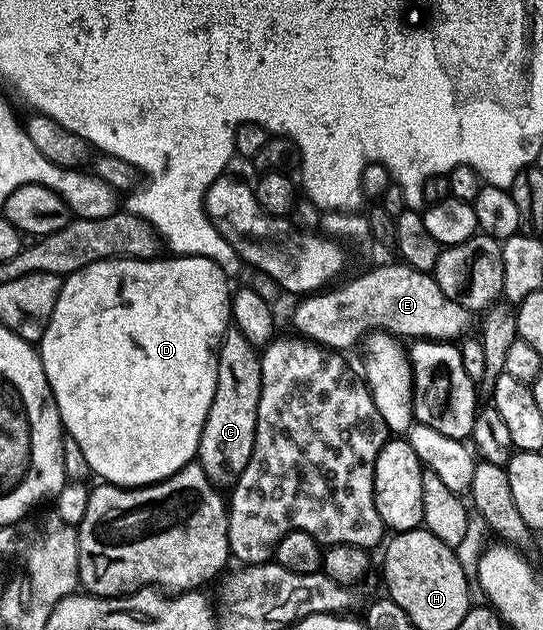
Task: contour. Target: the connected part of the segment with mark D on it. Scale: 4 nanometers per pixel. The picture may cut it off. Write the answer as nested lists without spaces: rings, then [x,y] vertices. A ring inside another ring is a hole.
[[[175,255],[170,258],[99,259],[66,276],[59,290],[57,305],[53,305],[53,317],[37,344],[39,360],[53,389],[64,432],[81,445],[81,453],[85,453],[85,461],[89,461],[92,476],[100,475],[98,478],[102,482],[113,483],[117,487],[147,487],[151,483],[160,483],[196,458],[205,417],[209,413],[209,405],[213,405],[213,393],[217,389],[219,347],[233,323],[233,287],[229,285],[226,270],[214,263],[209,255]]]

